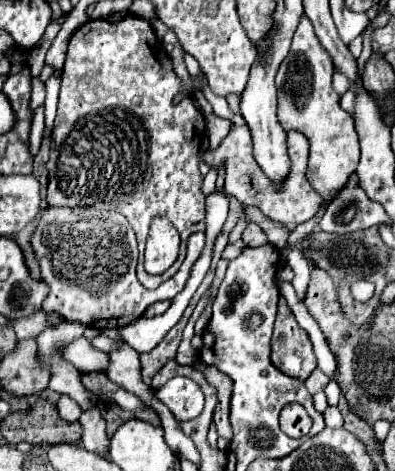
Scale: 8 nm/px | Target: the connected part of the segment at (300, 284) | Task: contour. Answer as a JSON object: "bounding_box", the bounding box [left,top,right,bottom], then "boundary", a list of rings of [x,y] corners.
{"bounding_box":[282,247,310,301],"boundary":[[[298,247],[291,248],[290,253],[286,253],[282,257],[283,260],[288,261],[286,263],[294,271],[292,285],[298,298],[303,301],[310,280],[310,262],[308,262],[302,250]]]}

